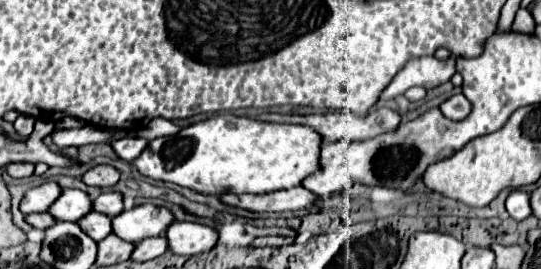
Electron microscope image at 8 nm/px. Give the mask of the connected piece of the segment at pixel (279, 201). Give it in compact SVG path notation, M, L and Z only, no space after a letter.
M292 187L288 191L274 191L270 195L220 195L220 201L226 205L242 207L256 213L276 213L276 211L296 211L310 207L314 203L314 195L304 187Z

